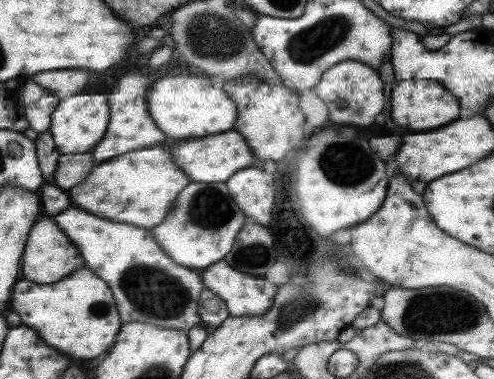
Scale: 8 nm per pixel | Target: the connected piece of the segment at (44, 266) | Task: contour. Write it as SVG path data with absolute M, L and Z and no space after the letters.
M40 218L31 229L30 240L27 241L26 255L23 256L23 277L27 281L39 281L49 285L65 279L83 267L86 267L86 260L69 235L59 231L59 225L53 218Z

